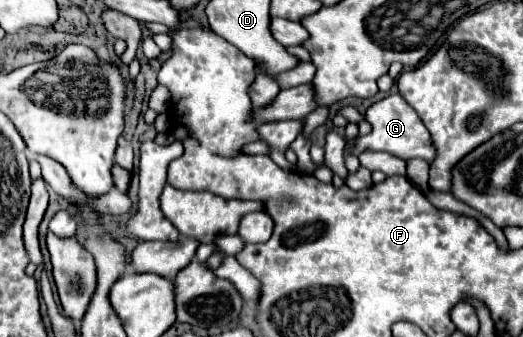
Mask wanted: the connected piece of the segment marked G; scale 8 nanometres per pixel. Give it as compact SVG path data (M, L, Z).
M391 94L391 96L371 104L367 108L365 120L371 124L371 132L367 136L359 136L353 146L347 146L345 154L359 156L361 152L367 152L367 150L375 150L375 152L381 150L381 152L389 152L401 160L409 160L409 158L423 158L427 162L433 160L435 148L431 144L429 130L419 120L417 112L411 110L411 106L399 94Z

